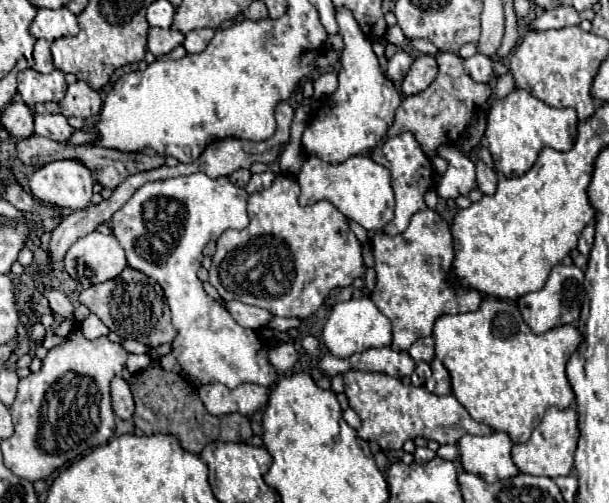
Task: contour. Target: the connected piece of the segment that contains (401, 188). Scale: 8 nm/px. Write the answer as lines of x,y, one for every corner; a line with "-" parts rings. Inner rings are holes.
397,135
393,139
385,139
381,145
377,145
373,151
371,151
371,159
383,167
387,167
391,171
391,177
393,177
393,191
395,191
395,199
397,199
397,205
395,205
395,217
393,221
383,229
387,235
397,235
397,233
403,233
407,227
409,227
409,221
411,217
425,209
425,191
429,191
433,187
433,167
431,167
431,161
427,159
427,155
423,155
419,143
415,143
415,137
413,135

